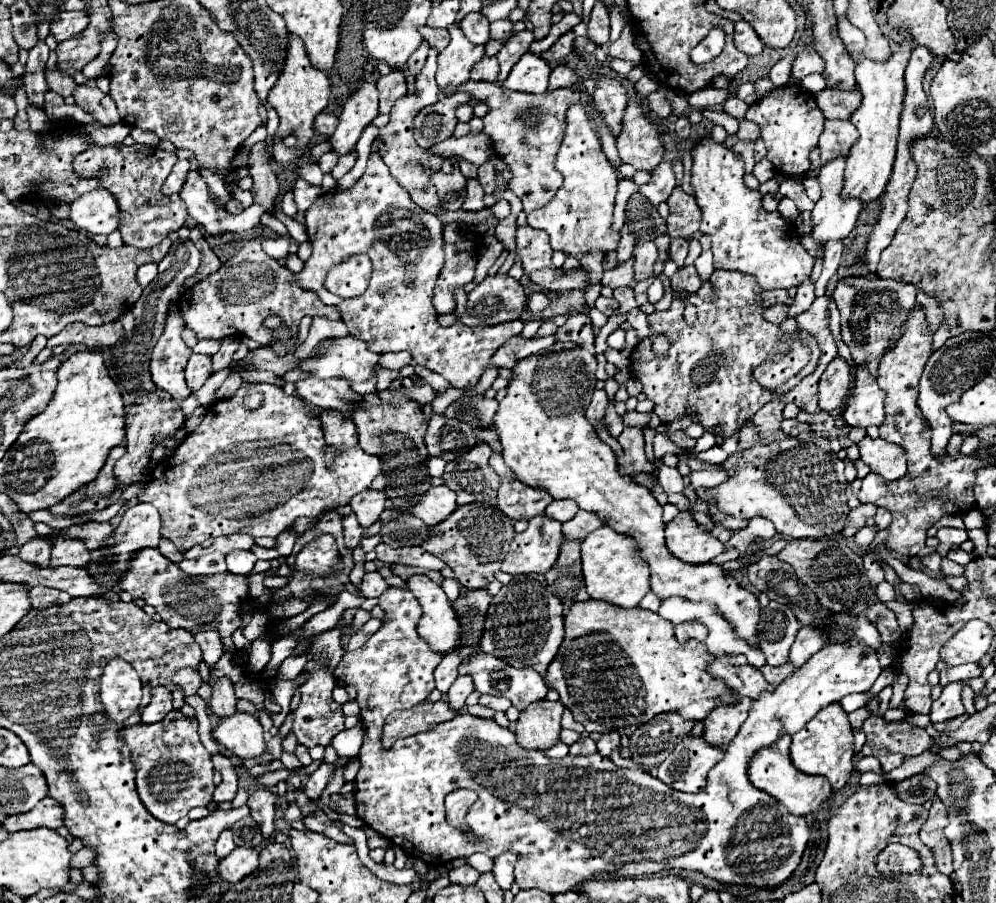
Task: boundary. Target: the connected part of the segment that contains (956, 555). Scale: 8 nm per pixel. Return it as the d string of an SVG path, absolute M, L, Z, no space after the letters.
M958 548L957 550L950 551L947 557L962 566L966 566L966 564L968 564L972 558L974 558L974 554Z

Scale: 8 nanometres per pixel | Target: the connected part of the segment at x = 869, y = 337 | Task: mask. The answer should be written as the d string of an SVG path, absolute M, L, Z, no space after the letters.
M844 278L836 286L834 302L842 316L842 340L850 348L854 364L866 366L876 376L882 356L904 334L904 324L916 306L916 286L882 278Z

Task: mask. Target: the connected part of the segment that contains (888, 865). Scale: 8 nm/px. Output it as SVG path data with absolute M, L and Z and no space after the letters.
M890 844L878 856L878 870L882 874L902 874L918 872L922 868L920 856L902 844Z

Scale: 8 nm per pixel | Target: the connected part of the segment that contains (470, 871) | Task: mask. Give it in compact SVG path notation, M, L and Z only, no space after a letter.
M468 864L450 870L450 882L460 884L460 886L474 886L476 880L478 880L478 876L480 876L480 872L474 870L474 868L468 866Z

